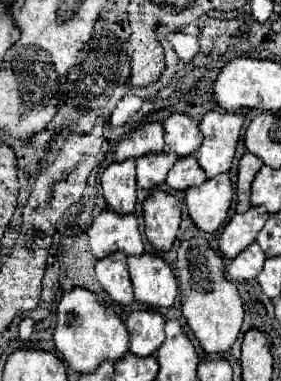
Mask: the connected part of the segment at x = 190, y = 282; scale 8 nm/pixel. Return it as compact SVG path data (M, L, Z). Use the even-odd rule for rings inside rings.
M191 238L181 242L177 250L181 312L187 318L189 328L201 342L207 354L227 352L239 336L243 322L243 302L237 286L225 278L225 264L219 254L209 248L205 238Z

